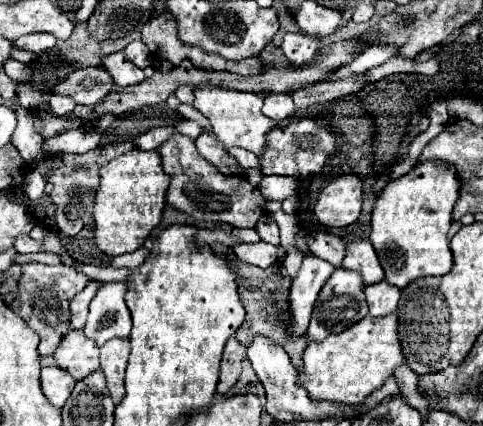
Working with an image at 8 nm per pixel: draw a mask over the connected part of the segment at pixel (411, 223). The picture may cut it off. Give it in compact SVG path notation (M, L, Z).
M424 160L408 174L390 180L372 210L370 242L374 244L386 280L398 288L422 276L444 276L452 268L448 230L452 208L458 200L460 176L456 168L440 160Z

